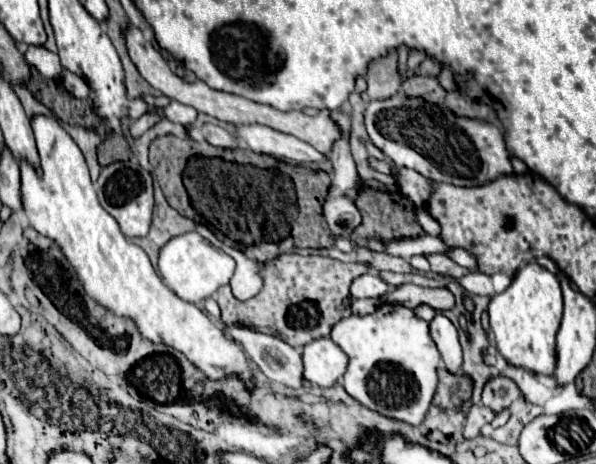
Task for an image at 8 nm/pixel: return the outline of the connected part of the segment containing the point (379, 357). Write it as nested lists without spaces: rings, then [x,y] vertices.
[[[382,303],[374,313],[366,317],[352,315],[348,319],[338,321],[334,325],[330,339],[348,355],[348,371],[344,373],[344,389],[350,397],[360,401],[364,407],[396,419],[404,421],[408,425],[420,425],[428,413],[428,407],[432,403],[432,397],[436,393],[436,383],[438,383],[438,365],[440,365],[440,353],[430,337],[428,323],[420,317],[414,315],[412,309],[404,305],[390,305]]]

